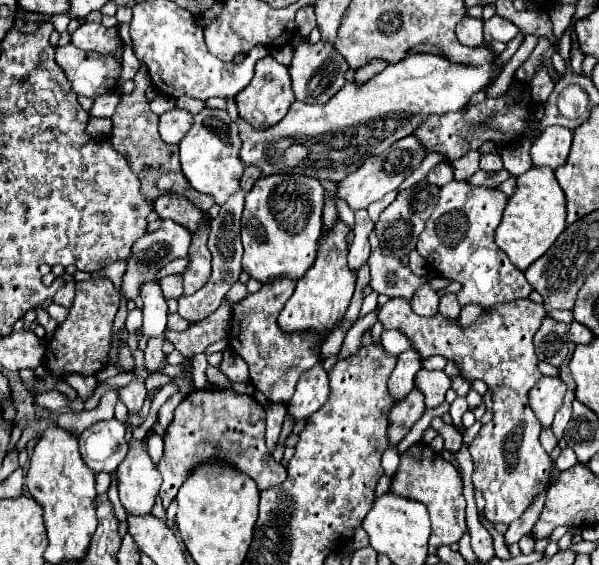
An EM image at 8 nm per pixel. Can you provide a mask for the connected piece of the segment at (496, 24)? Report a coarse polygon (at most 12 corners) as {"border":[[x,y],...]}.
{"border":[[501,16],[485,22],[485,42],[509,42],[519,28]]}

